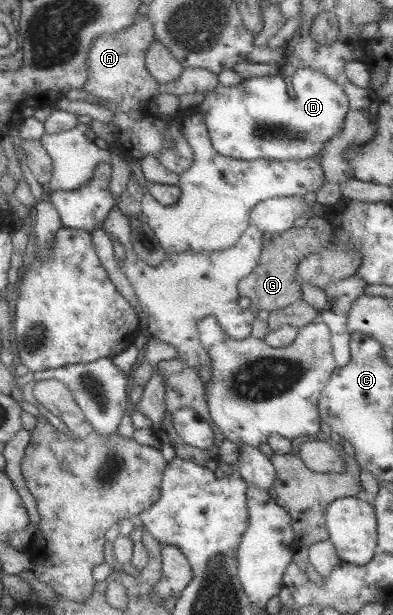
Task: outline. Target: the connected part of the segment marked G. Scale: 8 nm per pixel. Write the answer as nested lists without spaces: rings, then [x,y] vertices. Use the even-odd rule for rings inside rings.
[[[308,217],[305,226],[290,227],[284,232],[274,234],[269,241],[262,243],[262,250],[258,264],[252,272],[240,279],[237,284],[237,293],[250,300],[249,304],[259,310],[268,312],[284,308],[300,300],[301,285],[296,276],[296,267],[303,258],[315,254],[322,247],[329,246],[333,228],[327,218]]]

